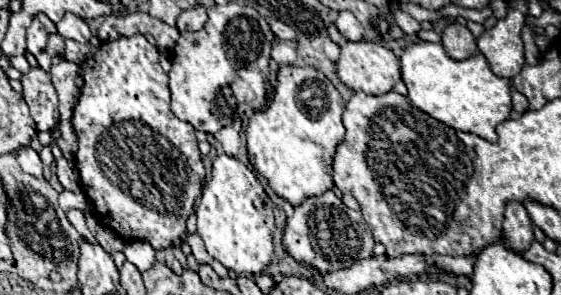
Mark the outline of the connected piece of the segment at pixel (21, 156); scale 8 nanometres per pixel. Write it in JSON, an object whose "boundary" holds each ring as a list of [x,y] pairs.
{"boundary":[[[20,148],[18,154],[16,154],[20,166],[24,172],[36,176],[38,180],[44,180],[44,172],[42,172],[42,160],[40,156],[32,150],[32,148]]]}

